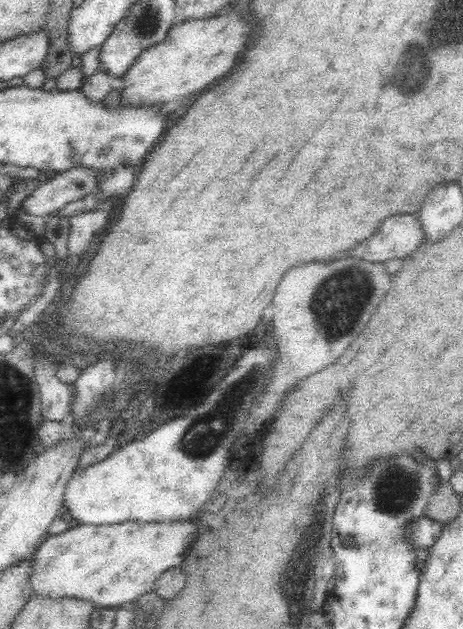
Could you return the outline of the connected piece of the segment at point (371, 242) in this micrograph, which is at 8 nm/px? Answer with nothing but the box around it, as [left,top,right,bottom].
[350,213,422,263]

